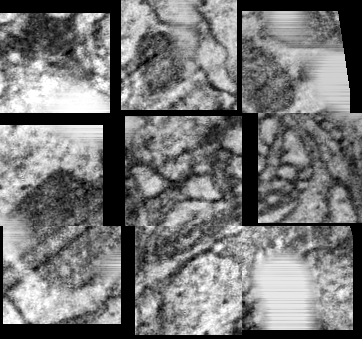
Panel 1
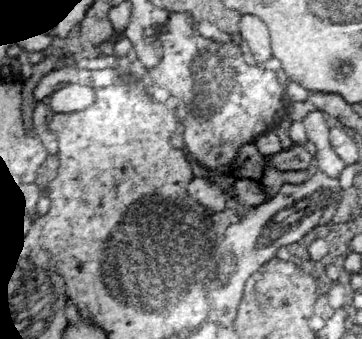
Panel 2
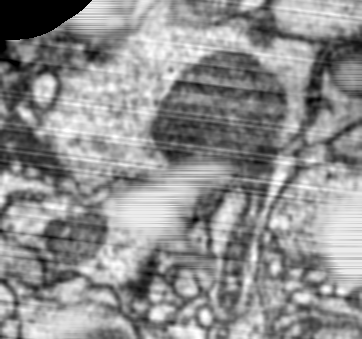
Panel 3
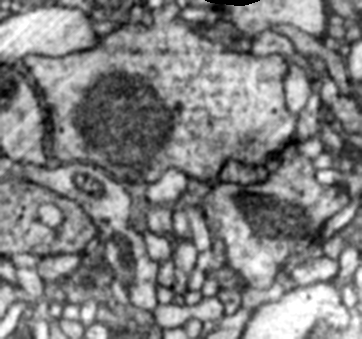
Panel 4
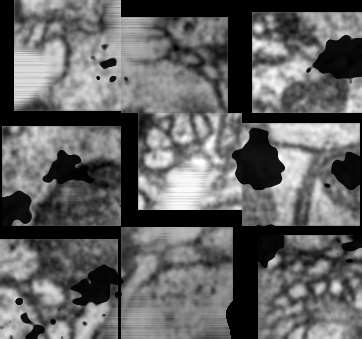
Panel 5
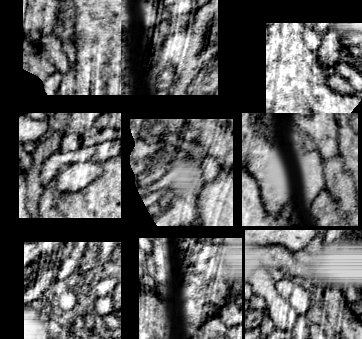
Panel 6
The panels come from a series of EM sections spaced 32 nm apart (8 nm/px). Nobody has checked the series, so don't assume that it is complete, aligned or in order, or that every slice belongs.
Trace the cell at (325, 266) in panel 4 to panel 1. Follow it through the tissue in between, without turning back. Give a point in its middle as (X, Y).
(210, 55)

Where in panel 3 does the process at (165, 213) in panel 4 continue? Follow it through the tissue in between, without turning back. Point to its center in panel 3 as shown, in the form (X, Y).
(197, 237)

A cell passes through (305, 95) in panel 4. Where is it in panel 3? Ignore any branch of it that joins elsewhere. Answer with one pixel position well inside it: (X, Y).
(43, 89)

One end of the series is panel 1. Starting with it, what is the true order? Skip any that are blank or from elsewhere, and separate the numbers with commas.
1, 3, 5, 2, 6, 4

